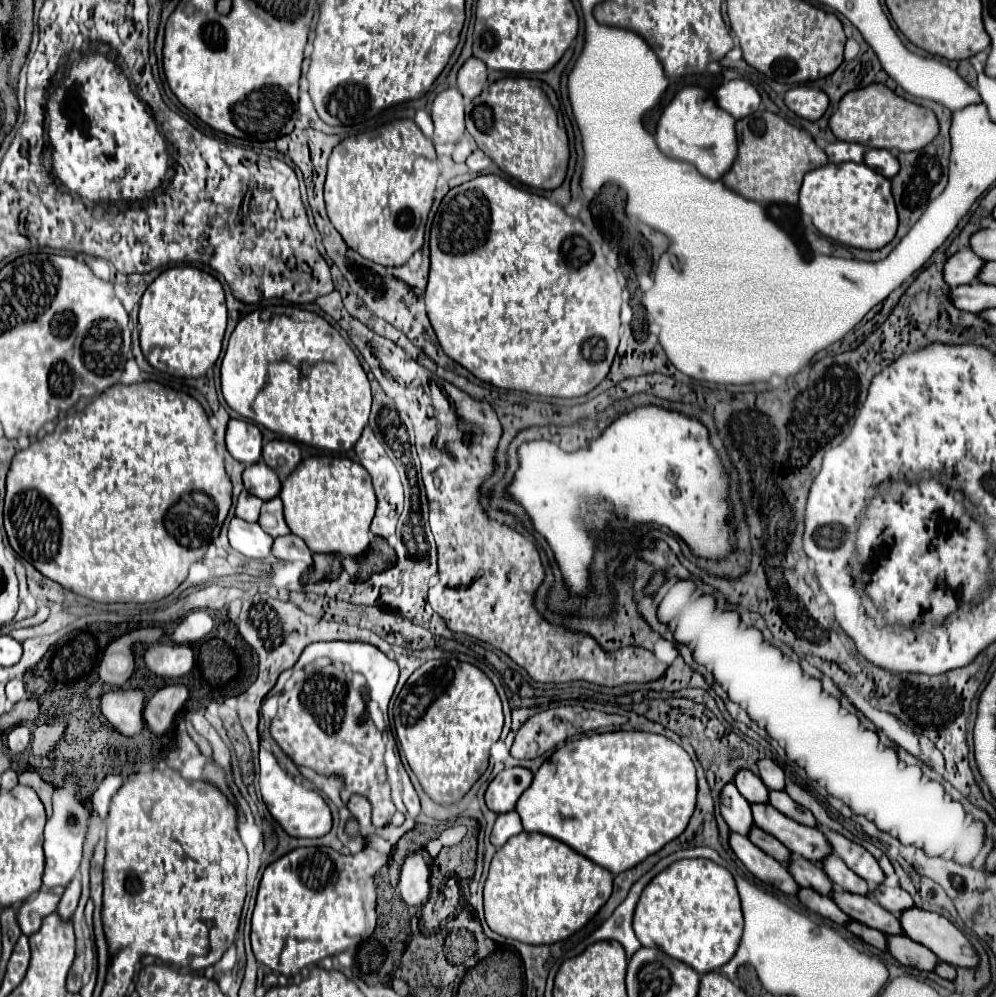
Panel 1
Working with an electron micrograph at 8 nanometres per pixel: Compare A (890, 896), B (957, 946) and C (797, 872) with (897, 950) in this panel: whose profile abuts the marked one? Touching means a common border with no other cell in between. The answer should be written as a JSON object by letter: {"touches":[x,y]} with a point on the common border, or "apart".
{"A":"apart","B":{"touches":[924,945]},"C":"apart"}

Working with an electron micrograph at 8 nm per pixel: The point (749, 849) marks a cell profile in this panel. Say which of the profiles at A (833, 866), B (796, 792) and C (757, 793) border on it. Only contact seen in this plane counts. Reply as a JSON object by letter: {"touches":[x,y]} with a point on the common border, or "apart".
{"A":"apart","B":"apart","C":"apart"}

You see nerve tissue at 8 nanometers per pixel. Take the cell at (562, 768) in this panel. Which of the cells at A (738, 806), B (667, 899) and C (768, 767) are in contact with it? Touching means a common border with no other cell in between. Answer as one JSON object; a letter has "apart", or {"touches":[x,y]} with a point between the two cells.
{"A":"apart","B":"apart","C":"apart"}

